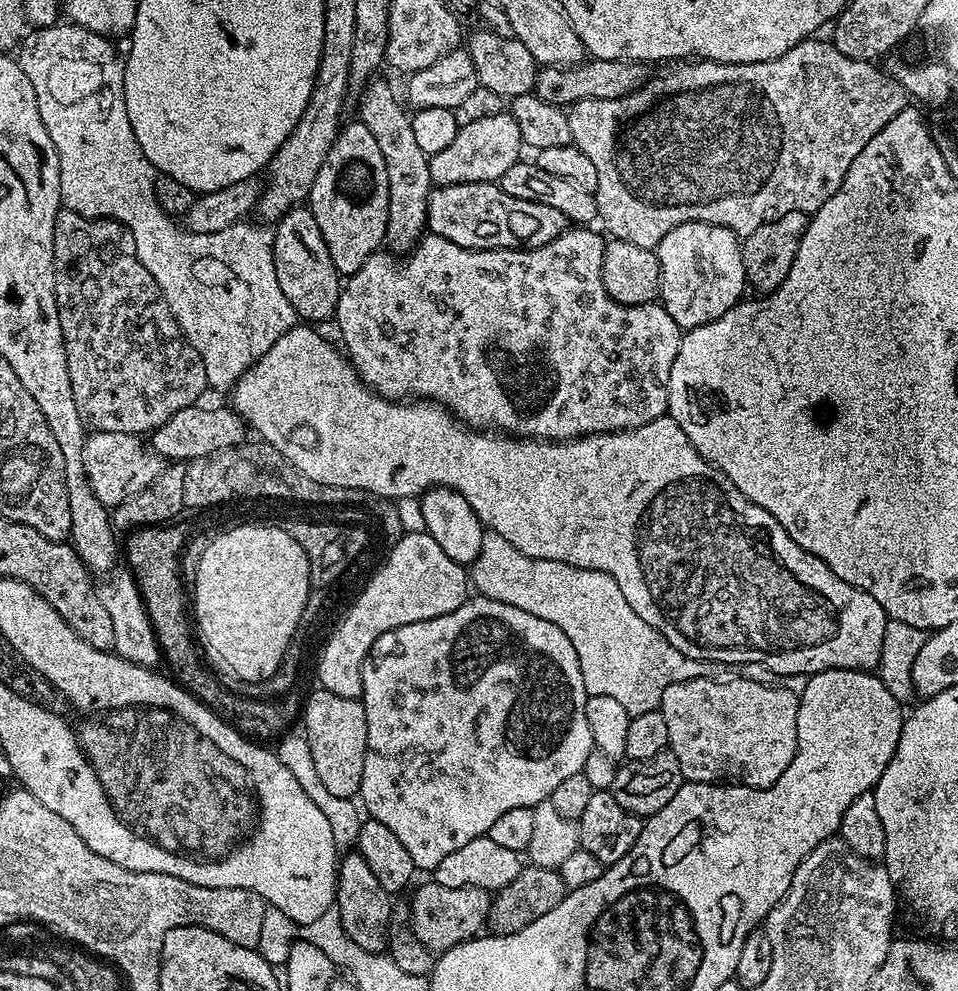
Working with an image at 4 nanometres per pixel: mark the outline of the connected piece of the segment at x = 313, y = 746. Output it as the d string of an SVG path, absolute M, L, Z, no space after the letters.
M317 687L315 691L309 694L308 700L306 696L302 708L302 732L309 742L314 767L323 786L331 794L353 799L360 791L362 766L368 749L366 710L360 700L338 698L338 694L330 694L322 687Z

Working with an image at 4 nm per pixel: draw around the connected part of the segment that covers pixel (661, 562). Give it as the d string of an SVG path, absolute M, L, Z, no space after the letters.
M308 322L297 323L296 327L292 328L286 334L282 334L282 338L278 338L278 342L274 342L274 346L270 346L270 350L266 350L266 354L261 360L257 360L251 368L247 368L240 379L232 385L230 395L230 407L233 412L237 412L244 420L245 425L249 429L252 428L257 432L259 439L263 443L274 446L274 450L282 451L283 454L292 456L294 465L300 464L300 469L303 472L308 472L308 476L316 476L316 480L328 480L328 484L357 484L363 489L372 492L374 495L387 496L389 498L399 498L404 496L421 497L426 491L431 488L452 488L458 494L466 498L466 502L478 514L478 518L483 522L485 529L493 530L502 534L504 538L512 546L518 550L522 550L524 556L530 558L542 558L543 560L553 560L554 562L566 562L570 566L578 566L586 570L598 570L610 574L614 578L614 582L618 582L618 590L622 590L622 594L626 594L626 602L630 602L630 606L634 606L634 614L638 614L638 618L642 618L642 622L650 622L650 626L657 628L662 635L670 641L678 650L682 650L682 654L686 654L690 658L699 660L701 662L709 662L708 660L717 660L720 664L733 664L739 666L741 664L761 664L766 666L770 671L775 672L777 677L793 676L794 674L802 674L803 676L813 676L815 672L825 672L826 670L834 670L835 668L859 668L861 670L872 670L880 663L880 655L882 654L882 640L886 634L886 626L888 625L888 615L882 610L882 606L878 606L878 602L874 602L874 598L870 598L870 594L866 594L862 590L858 590L854 586L850 586L850 582L842 582L842 578L838 578L838 574L834 574L834 570L830 570L830 566L826 566L824 560L819 560L817 556L809 556L798 546L798 542L794 542L794 538L790 538L790 534L786 534L786 530L778 523L769 512L762 510L762 506L758 506L754 502L750 502L742 494L742 490L738 490L738 486L734 486L734 482L730 482L730 478L726 478L726 474L720 468L710 463L704 458L702 454L693 446L690 438L686 436L686 430L682 430L682 426L678 422L674 422L672 417L665 414L659 416L654 422L650 422L646 426L638 426L631 428L625 432L593 432L591 436L581 436L574 440L542 440L535 438L521 438L515 434L497 434L495 431L486 430L480 431L475 427L469 426L465 421L457 418L449 409L445 408L443 404L437 404L427 398L416 398L411 402L401 402L396 398L389 398L380 395L375 390L370 390L369 385L360 379L360 374L356 370L355 364L348 358L347 355L339 347L337 349L326 337L320 332L315 332L313 325Z

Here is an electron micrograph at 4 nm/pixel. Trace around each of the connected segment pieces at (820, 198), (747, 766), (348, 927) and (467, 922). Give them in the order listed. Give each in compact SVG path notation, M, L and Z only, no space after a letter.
M809 38L801 42L798 46L794 46L790 50L786 50L786 54L782 54L778 58L770 58L766 62L750 62L749 64L720 64L716 60L701 60L697 59L695 62L676 62L665 70L661 76L645 79L640 87L628 92L624 96L618 98L610 98L609 100L578 100L571 105L568 117L570 118L570 130L572 131L572 143L577 148L581 148L585 154L590 158L590 162L594 162L594 170L598 170L598 186L595 190L596 210L599 219L604 219L606 227L612 231L611 235L617 240L625 240L626 242L634 242L634 246L642 246L643 248L650 248L655 250L662 242L662 238L666 238L666 234L670 230L674 230L674 226L685 224L686 222L706 222L707 224L717 224L723 228L728 228L731 232L736 233L737 236L743 238L754 234L754 230L758 230L758 226L762 226L766 222L774 222L778 218L782 218L782 214L790 214L791 212L806 212L814 213L822 206L822 202L826 202L838 190L838 186L842 186L842 182L846 178L846 170L850 170L850 166L854 162L854 158L858 158L858 154L862 154L862 150L866 150L866 146L870 142L870 138L874 138L874 134L878 134L886 126L886 122L890 122L894 117L900 113L903 108L909 107L910 95L903 88L902 85L896 81L895 77L889 74L882 67L877 66L870 60L855 60L854 58L846 58L846 54L842 54L842 50L838 50L835 44L829 42L827 39Z
M743 678L708 679L683 680L674 686L666 686L659 707L670 729L668 748L678 758L685 781L702 785L732 781L746 788L769 788L776 784L796 753L800 705L797 693Z
M348 850L339 857L336 877L336 903L346 934L362 950L384 952L388 947L388 929L392 926L393 897L374 878L369 863L359 850Z
M427 882L410 899L412 929L416 937L434 954L479 937L485 931L492 910L493 893L485 888L451 888Z

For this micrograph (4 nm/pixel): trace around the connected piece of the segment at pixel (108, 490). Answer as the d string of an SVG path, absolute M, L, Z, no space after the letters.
M92 432L84 442L84 475L92 493L106 506L115 506L146 490L165 469L161 457L142 448L131 432Z

